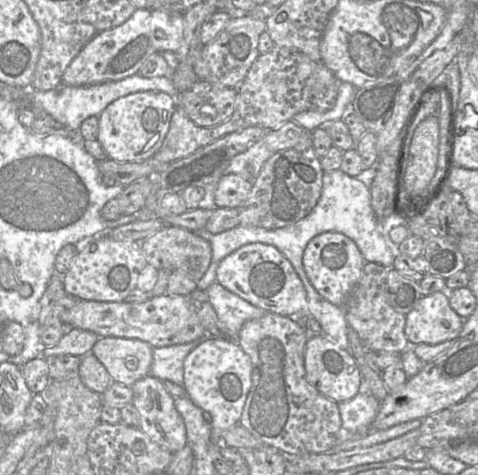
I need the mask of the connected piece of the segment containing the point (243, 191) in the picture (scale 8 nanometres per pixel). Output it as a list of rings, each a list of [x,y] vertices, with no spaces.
[[[225,173],[216,183],[213,206],[237,209],[247,200],[251,190],[251,181],[237,174]]]

